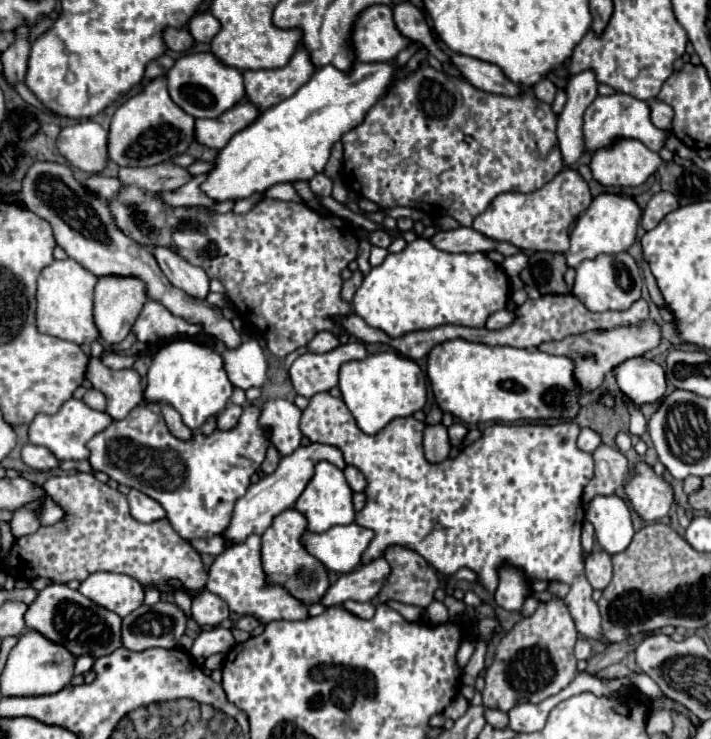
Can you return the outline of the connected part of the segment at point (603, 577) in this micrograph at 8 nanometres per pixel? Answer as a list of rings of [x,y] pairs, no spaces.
[[[605,550],[601,552],[593,552],[587,556],[585,560],[585,576],[589,580],[589,584],[597,590],[603,590],[609,582],[611,582],[611,556],[605,554]]]

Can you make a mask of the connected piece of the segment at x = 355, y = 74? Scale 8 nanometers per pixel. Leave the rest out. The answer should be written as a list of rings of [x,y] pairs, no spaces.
[[[355,62],[349,74],[323,66],[291,98],[261,112],[247,128],[237,132],[223,150],[217,152],[201,190],[215,202],[243,200],[265,192],[279,182],[311,180],[323,172],[331,146],[351,128],[361,124],[367,110],[385,94],[397,64]]]

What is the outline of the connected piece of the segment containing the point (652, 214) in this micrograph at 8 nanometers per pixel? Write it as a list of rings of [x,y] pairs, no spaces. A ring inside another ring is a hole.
[[[659,192],[659,194],[655,194],[647,202],[647,206],[643,210],[643,218],[641,218],[643,228],[645,230],[655,228],[665,214],[669,214],[669,212],[673,212],[677,208],[679,208],[679,202],[677,202],[677,198],[671,192]]]

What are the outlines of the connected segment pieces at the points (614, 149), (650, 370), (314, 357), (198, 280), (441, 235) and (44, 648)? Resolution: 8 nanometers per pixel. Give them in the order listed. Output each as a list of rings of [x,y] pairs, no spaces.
[[[619,138],[591,154],[591,172],[603,186],[639,186],[659,166],[661,156],[649,150],[643,142]]]
[[[631,358],[615,368],[617,386],[635,404],[655,404],[665,396],[667,378],[665,370],[647,358]]]
[[[349,342],[325,354],[307,352],[291,364],[291,384],[297,394],[311,398],[317,392],[325,392],[337,386],[337,374],[341,364],[349,360],[363,360],[365,356],[367,352],[363,342]]]
[[[155,246],[153,256],[157,258],[159,268],[167,276],[167,280],[193,298],[205,298],[209,292],[209,276],[199,266],[185,262],[185,258],[177,258],[173,250],[165,250],[165,246]]]
[[[459,226],[455,230],[435,232],[435,236],[431,238],[431,244],[439,250],[445,250],[445,252],[489,252],[489,250],[497,250],[503,256],[513,256],[519,252],[519,248],[513,244],[489,240],[489,238],[481,236],[479,232],[475,232],[473,228],[465,228],[465,226]]]
[[[27,630],[19,636],[17,646],[9,652],[5,670],[1,674],[1,694],[3,696],[43,696],[55,694],[67,684],[71,684],[75,670],[75,658],[65,650],[65,646],[57,646],[57,642],[49,642],[37,630]]]

